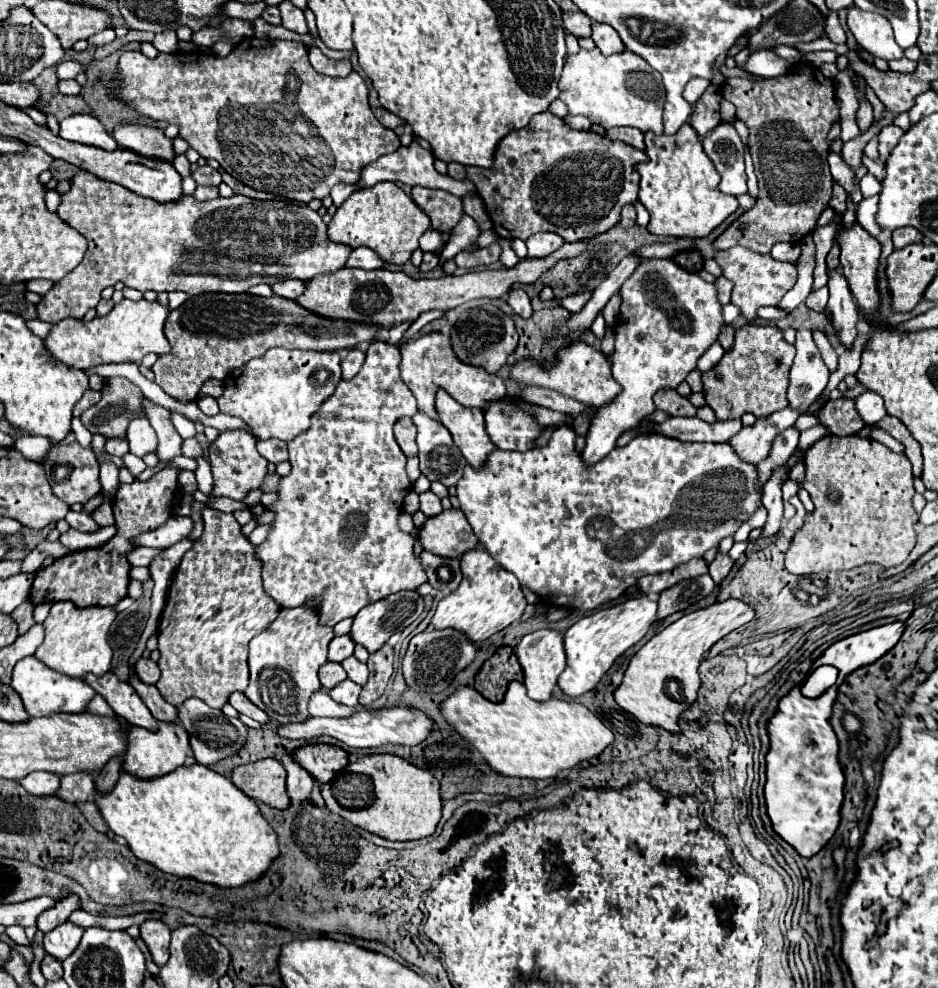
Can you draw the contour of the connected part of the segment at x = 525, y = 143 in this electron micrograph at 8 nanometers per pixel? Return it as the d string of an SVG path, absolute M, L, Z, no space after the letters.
M545 111L539 113L529 127L511 131L499 141L493 155L493 167L483 169L469 165L465 169L467 179L475 185L479 197L483 199L493 221L493 229L499 237L527 241L539 231L553 231L571 243L591 239L597 233L611 229L619 221L621 207L637 201L639 173L635 171L635 163L639 161L647 161L643 151L623 141L611 141L593 131L569 129L563 119Z

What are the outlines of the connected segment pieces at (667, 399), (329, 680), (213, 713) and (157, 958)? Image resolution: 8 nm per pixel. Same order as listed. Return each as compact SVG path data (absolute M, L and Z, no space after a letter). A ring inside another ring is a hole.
M659 389L655 395L653 395L653 401L655 401L655 407L661 409L661 411L667 411L669 415L673 417L693 417L695 415L695 407L689 403L687 397L679 395L675 389Z
M325 663L321 669L319 669L319 679L321 679L321 685L327 687L327 689L333 689L337 683L345 681L347 679L347 673L345 669L341 667L341 663Z
M191 697L183 705L179 705L179 721L189 731L193 755L195 755L197 763L201 763L201 765L213 765L221 759L227 759L231 755L239 753L239 749L243 749L243 745L245 745L247 731L249 731L239 717L227 717L221 709L213 709L197 697Z
M149 919L141 923L141 939L147 943L153 961L161 967L165 965L165 961L169 959L169 939L171 939L171 931L163 921L157 919Z

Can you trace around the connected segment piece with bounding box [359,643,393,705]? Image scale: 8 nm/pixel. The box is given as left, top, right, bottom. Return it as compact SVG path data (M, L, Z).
M385 643L379 651L371 653L367 667L369 667L371 675L359 697L361 705L369 705L383 695L383 691L393 675L393 647L389 643Z

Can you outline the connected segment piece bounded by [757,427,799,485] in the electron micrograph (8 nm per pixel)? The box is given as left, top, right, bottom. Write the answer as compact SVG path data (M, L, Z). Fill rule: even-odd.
M789 427L773 441L773 449L771 449L769 457L757 465L759 473L761 473L761 477L759 477L761 485L769 479L769 473L773 473L773 469L777 465L783 465L795 453L797 439L799 439L799 431L795 427Z

